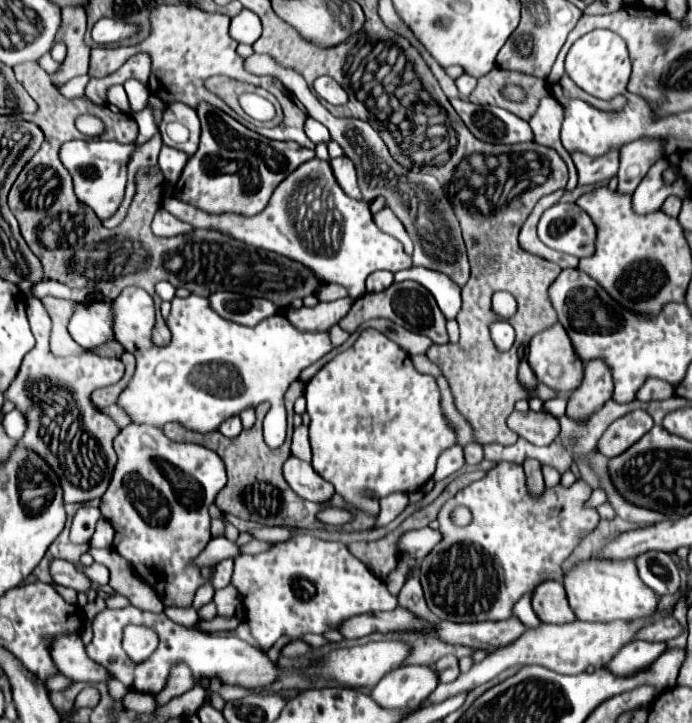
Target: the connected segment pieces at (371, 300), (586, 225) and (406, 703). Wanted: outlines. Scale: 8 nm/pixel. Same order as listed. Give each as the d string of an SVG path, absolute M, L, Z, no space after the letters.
M417 281L393 283L389 289L385 289L381 293L365 293L363 297L353 301L353 307L349 309L349 315L339 323L339 327L345 329L347 333L353 333L363 321L377 319L377 317L391 319L393 323L399 323L401 327L407 327L413 333L427 335L437 345L447 343L447 320L443 317L443 314L435 315L435 299L433 299L433 295L425 287L421 287Z
M557 203L549 207L539 219L537 233L547 247L579 259L595 251L597 229L589 215L575 203Z
M401 665L389 671L375 687L373 699L381 707L417 707L439 685L437 673L427 665Z

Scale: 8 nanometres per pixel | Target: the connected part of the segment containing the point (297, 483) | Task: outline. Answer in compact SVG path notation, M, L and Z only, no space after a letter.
M291 455L283 463L283 477L289 483L289 487L301 499L307 499L307 501L325 503L335 493L333 485L327 483L319 473L315 473L315 469L311 467L311 463L305 463L305 461L297 459L295 455Z

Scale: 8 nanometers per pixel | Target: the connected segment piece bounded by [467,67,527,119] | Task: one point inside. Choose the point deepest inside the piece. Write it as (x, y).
(488, 91)

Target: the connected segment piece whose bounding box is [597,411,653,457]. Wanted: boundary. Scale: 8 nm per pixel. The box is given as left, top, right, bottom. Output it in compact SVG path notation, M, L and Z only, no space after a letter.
M631 411L607 427L603 437L599 439L597 449L607 457L617 457L633 443L637 443L651 427L653 419L649 417L649 413Z

